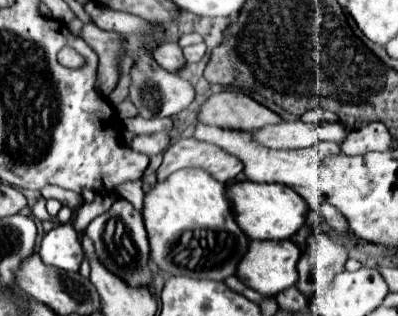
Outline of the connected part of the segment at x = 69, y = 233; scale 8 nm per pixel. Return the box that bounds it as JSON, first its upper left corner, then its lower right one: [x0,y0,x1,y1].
[39,208,83,272]

